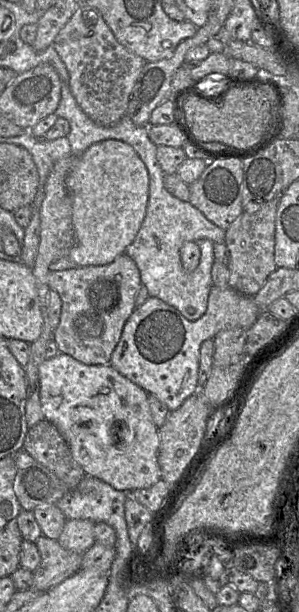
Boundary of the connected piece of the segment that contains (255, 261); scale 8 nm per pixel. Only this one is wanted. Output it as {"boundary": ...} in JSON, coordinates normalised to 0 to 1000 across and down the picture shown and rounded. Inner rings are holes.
{"boundary":[[[920,322],[853,348],[809,346],[756,376],[753,399],[769,413],[769,425],[759,433],[766,440],[763,467],[809,482],[846,485],[860,480],[893,453],[926,438],[916,423],[920,358],[936,324]]]}

